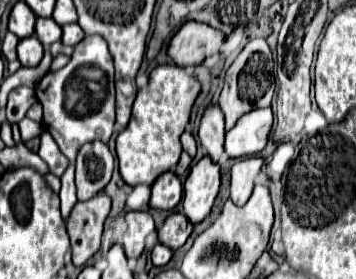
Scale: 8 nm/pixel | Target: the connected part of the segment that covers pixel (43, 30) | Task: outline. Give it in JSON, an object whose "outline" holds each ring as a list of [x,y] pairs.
{"outline":[[[37,18],[35,36],[45,48],[49,48],[53,42],[61,40],[61,26],[53,18]]]}

